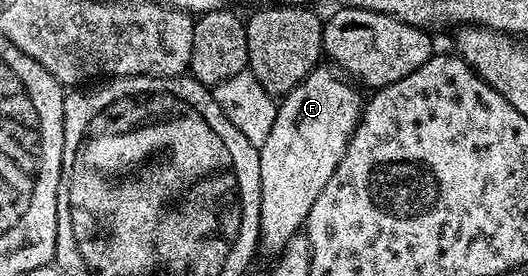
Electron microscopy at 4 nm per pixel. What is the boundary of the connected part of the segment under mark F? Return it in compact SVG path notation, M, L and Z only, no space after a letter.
M317 67L313 69L311 75L306 79L302 79L302 83L298 83L298 87L294 87L289 93L283 94L282 100L276 107L274 127L270 127L270 135L266 135L266 143L258 146L260 150L260 244L258 249L261 254L272 253L271 255L279 255L286 247L286 243L290 243L290 239L297 236L305 228L310 215L310 207L314 207L314 199L318 199L318 195L322 195L322 187L326 187L326 183L330 183L330 175L334 175L334 167L338 167L338 163L354 135L356 125L360 121L362 97L360 101L359 91L361 92L361 90L351 80L337 75L331 68L328 68L329 70L324 68Z

